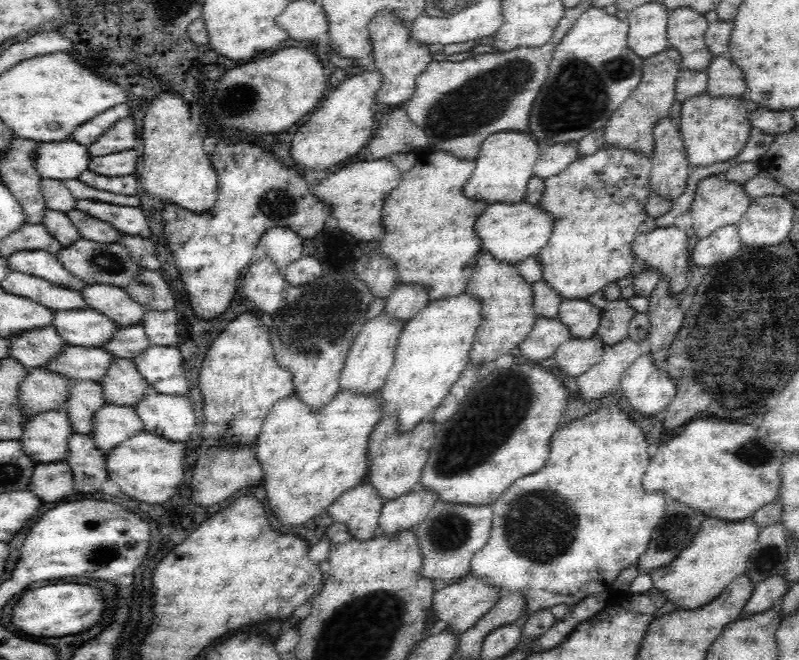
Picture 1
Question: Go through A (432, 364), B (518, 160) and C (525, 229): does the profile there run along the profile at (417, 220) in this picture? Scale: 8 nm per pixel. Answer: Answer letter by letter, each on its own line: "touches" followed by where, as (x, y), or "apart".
A: touches (449, 295)
B: touches (465, 183)
C: touches (475, 226)

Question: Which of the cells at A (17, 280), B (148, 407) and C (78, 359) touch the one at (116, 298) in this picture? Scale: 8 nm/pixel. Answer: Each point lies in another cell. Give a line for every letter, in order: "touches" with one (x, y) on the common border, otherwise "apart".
A: touches (84, 299)
B: apart
C: apart

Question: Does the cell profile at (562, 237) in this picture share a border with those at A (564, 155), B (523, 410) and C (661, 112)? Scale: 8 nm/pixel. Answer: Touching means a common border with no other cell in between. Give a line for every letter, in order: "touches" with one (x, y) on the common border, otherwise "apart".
A: touches (562, 168)
B: apart
C: touches (627, 149)

